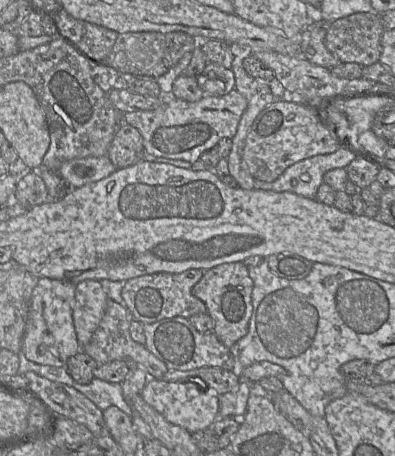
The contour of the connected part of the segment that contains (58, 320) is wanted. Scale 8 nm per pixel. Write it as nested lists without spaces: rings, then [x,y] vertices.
[[[42,277],[33,289],[21,352],[37,364],[65,367],[67,360],[81,350],[73,324],[73,302],[77,284]]]

